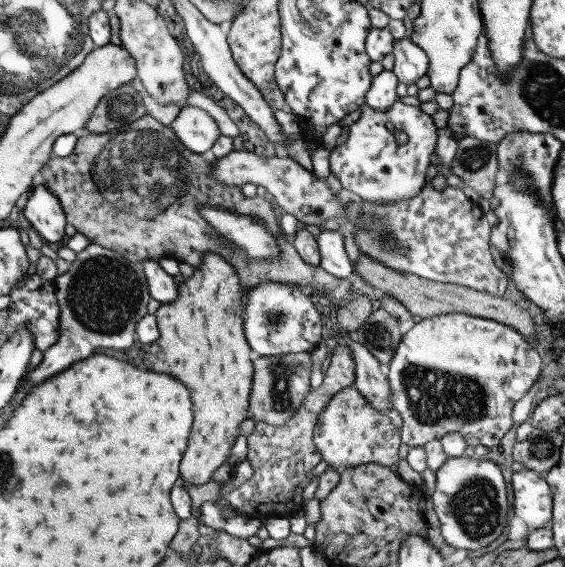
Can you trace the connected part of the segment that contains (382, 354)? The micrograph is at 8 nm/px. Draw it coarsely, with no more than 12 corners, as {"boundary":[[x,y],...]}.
{"boundary":[[381,307],[357,327],[357,341],[387,365],[402,335]]}

